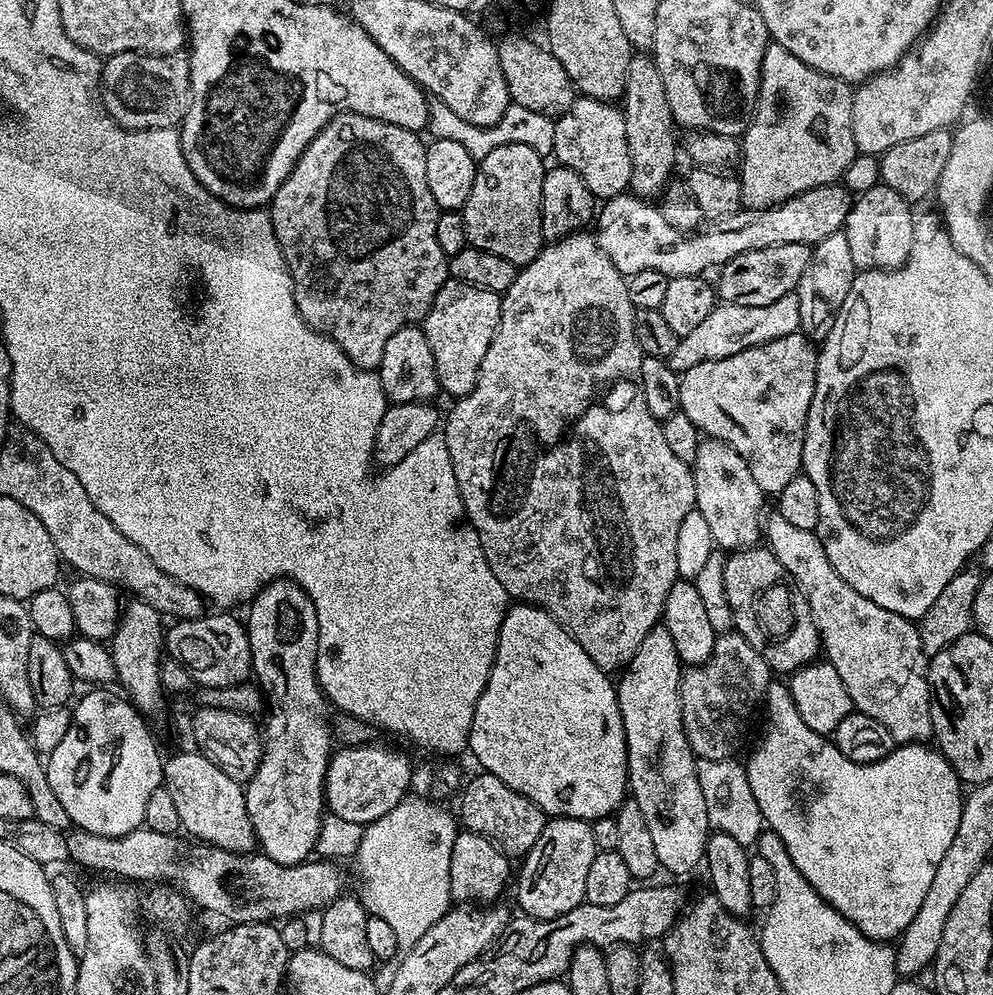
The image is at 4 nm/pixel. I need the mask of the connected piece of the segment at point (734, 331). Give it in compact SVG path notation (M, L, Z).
M795 292L782 294L770 306L734 306L733 304L717 303L705 320L690 334L680 337L674 354L667 358L668 365L677 374L690 370L690 366L698 366L698 362L710 362L730 358L730 354L738 354L742 350L750 350L759 344L774 342L778 338L786 338L786 334L800 331L798 318L798 298Z

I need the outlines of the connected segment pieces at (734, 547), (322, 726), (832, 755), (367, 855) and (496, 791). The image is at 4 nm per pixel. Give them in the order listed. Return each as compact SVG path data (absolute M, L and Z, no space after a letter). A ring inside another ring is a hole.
M704 438L701 439L698 454L690 467L696 495L695 511L706 518L713 545L728 554L757 547L762 540L766 494L760 489L758 482L754 482L754 474L750 474L746 462L742 462L742 454L738 454L738 450L734 450L726 442Z
M281 578L278 580L270 581L261 592L255 596L254 599L247 605L246 611L248 611L248 620L246 619L246 631L248 634L248 641L250 642L250 654L252 655L252 676L254 677L255 683L259 685L259 688L264 693L264 699L266 701L266 708L268 714L268 721L263 721L262 724L262 739L264 741L264 753L262 754L262 758L260 759L260 765L258 766L258 770L254 775L252 775L248 779L248 783L244 789L244 797L246 798L246 808L248 813L250 814L250 820L252 825L254 826L254 830L256 831L256 843L258 845L259 851L263 853L263 855L269 856L274 862L278 862L279 864L283 864L285 866L289 864L302 864L305 863L315 853L316 843L318 842L318 830L322 826L322 822L324 821L324 817L326 815L326 805L324 802L324 779L326 778L326 772L328 770L328 762L332 758L332 754L334 751L334 728L330 723L330 716L328 720L328 712L330 713L330 705L328 703L328 697L324 695L324 691L320 688L320 678L318 675L318 661L320 658L320 651L318 650L318 642L320 641L320 631L318 630L318 614L316 613L316 607L314 606L314 602L308 595L306 594L306 590L302 590L302 586L298 586L294 581L289 580L287 578Z
M773 682L769 684L763 703L764 733L761 734L760 741L757 742L756 749L752 752L752 757L746 760L745 772L765 825L771 832L778 834L778 838L782 838L782 842L786 846L786 854L790 854L790 862L794 862L794 866L798 866L798 874L802 874L802 878L806 878L806 882L810 882L810 886L814 886L814 890L818 890L821 898L830 906L834 906L834 910L838 910L838 914L842 914L842 918L849 920L858 930L862 930L862 934L868 935L872 940L895 941L904 933L906 926L910 922L914 922L916 908L922 906L922 900L926 897L930 882L937 873L938 862L945 857L946 850L949 849L950 842L953 841L954 834L958 831L958 822L962 817L965 799L962 792L960 794L960 788L962 789L960 777L956 775L948 759L939 750L924 742L893 747L892 752L886 754L886 758L882 758L878 762L869 764L850 762L850 758L846 758L846 754L842 754L842 750L838 750L829 737L818 735L814 730L810 730L810 726L806 726L806 722L802 722L802 718L798 718L798 710L794 706L794 698L790 698L787 683Z
M405 796L390 814L382 814L364 829L354 857L360 871L359 900L369 916L384 919L394 929L398 946L407 950L453 907L450 890L450 853L458 820L440 804L424 796Z
M481 771L468 785L465 783L464 797L460 800L458 820L467 831L482 834L491 844L495 844L509 858L523 858L539 840L539 835L546 823L546 813L530 798L518 794L518 790L510 790L502 778L494 778L494 774Z

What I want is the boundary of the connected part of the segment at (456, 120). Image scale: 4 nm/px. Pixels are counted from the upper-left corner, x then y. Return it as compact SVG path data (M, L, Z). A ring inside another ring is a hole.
M432 98L428 101L427 131L431 133L430 136L433 139L461 143L469 151L470 156L477 161L490 154L491 150L512 144L530 146L543 156L551 155L554 144L554 124L555 121L549 116L535 113L526 106L511 103L494 126L478 127L463 121L441 100Z

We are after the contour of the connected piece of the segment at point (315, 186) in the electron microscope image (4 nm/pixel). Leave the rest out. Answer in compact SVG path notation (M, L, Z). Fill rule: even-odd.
M341 112L312 139L310 146L306 148L302 158L286 178L286 182L282 182L278 194L274 194L274 198L270 201L272 229L292 279L298 314L302 314L304 321L315 332L321 332L323 336L333 340L346 354L346 358L354 362L356 368L379 369L382 353L386 350L386 342L390 342L390 337L398 334L398 330L419 325L431 310L438 290L444 281L449 279L448 257L445 256L442 246L438 246L438 218L442 209L434 202L434 194L430 194L430 185L426 182L426 144L420 139L417 133L402 126L387 124L384 120L366 118L362 114Z

